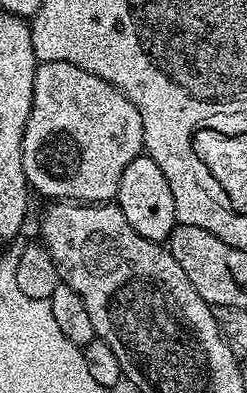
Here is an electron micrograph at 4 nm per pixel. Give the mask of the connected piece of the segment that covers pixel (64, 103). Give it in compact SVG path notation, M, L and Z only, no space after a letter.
M45 61L37 64L34 75L34 99L30 107L30 119L26 123L24 132L24 174L29 186L36 189L44 197L52 197L53 202L71 201L73 203L108 203L113 200L118 191L118 183L122 183L122 171L130 167L135 157L141 156L144 147L144 132L142 131L142 115L138 115L138 107L130 103L130 99L121 89L116 89L110 83L106 83L98 75L90 75L90 71L82 71L82 67L74 67L74 63L58 63L57 61Z

